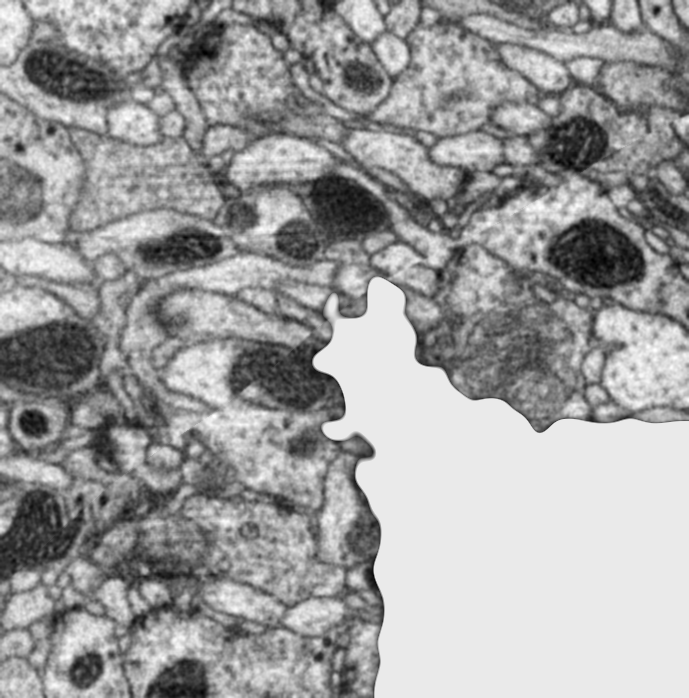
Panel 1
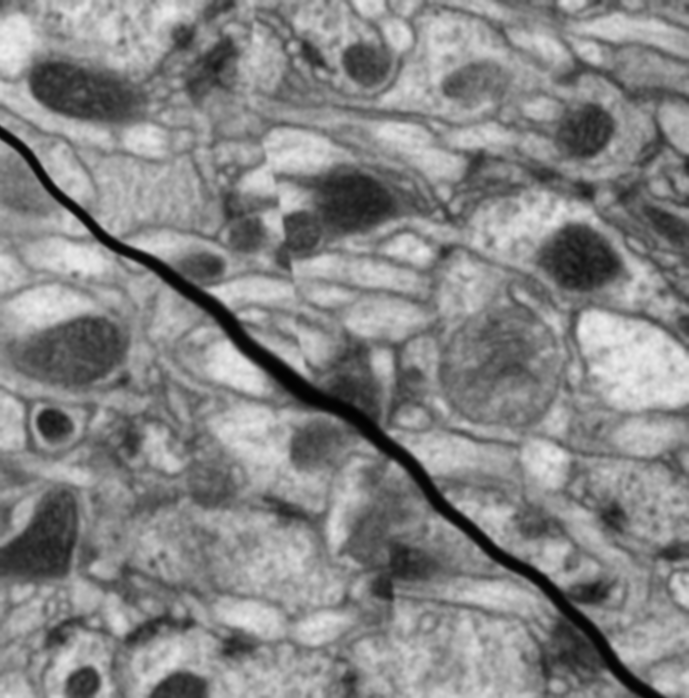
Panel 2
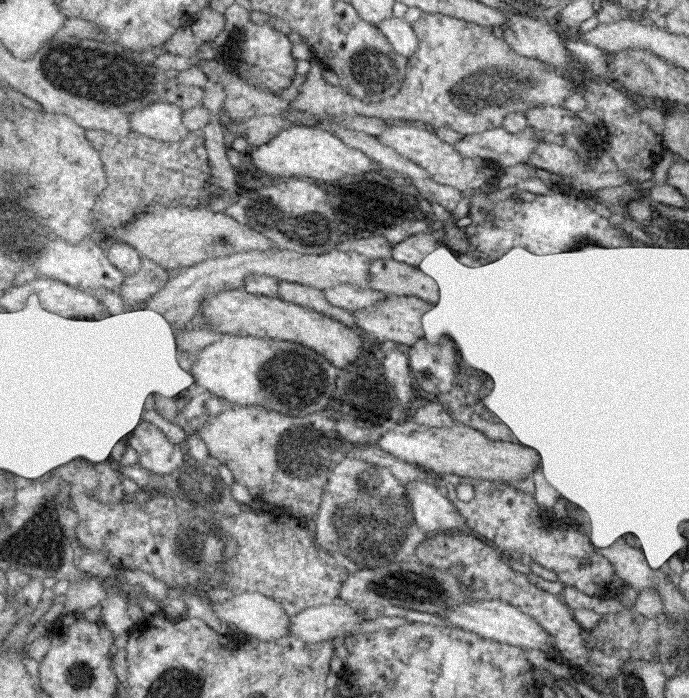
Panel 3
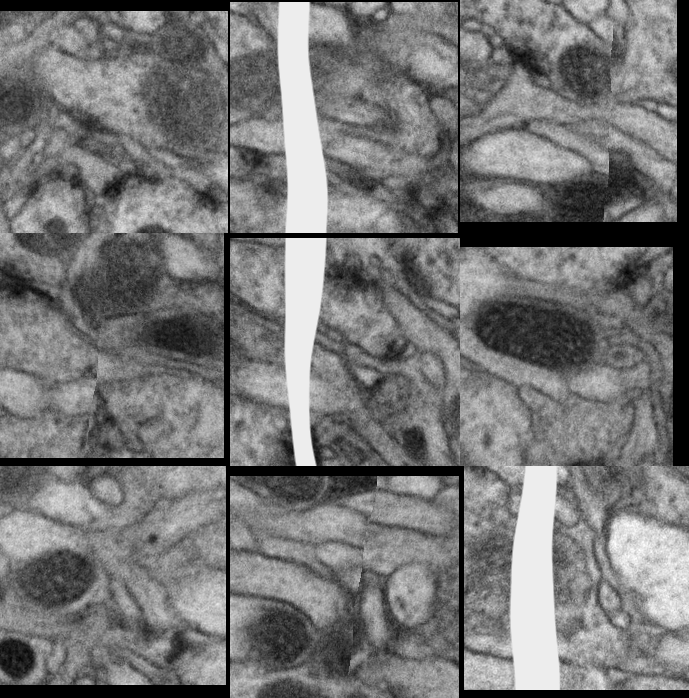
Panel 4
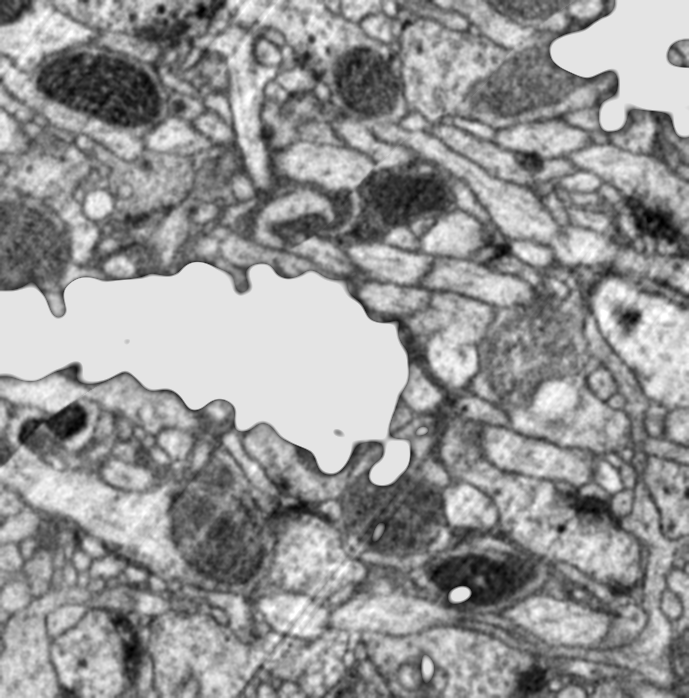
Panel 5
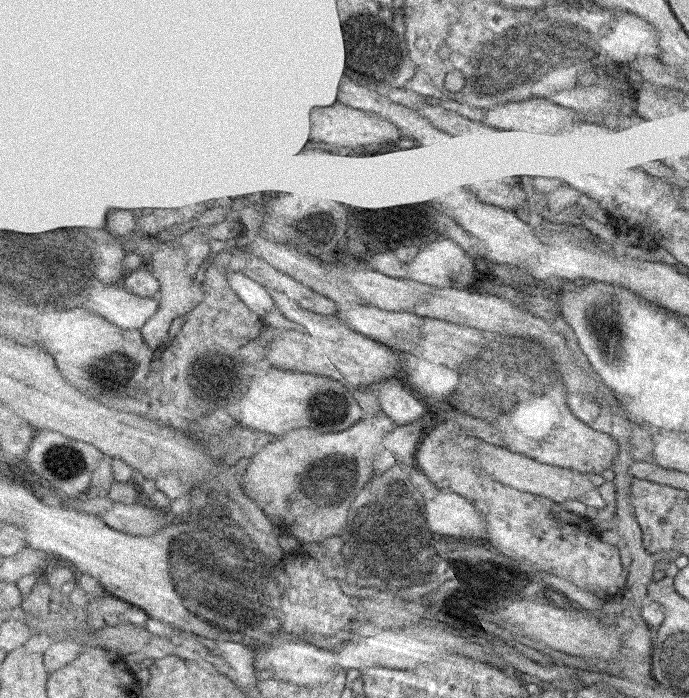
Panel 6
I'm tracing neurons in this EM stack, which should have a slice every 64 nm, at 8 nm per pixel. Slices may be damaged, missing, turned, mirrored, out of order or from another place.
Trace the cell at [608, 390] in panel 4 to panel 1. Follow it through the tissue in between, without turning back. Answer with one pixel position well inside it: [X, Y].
[132, 122]

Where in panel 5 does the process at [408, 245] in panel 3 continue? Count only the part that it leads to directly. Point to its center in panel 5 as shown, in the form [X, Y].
[458, 235]

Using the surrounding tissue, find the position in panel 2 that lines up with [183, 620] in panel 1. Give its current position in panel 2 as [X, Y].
[178, 633]

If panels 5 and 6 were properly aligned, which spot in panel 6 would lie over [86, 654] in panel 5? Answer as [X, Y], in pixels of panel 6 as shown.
[84, 693]

